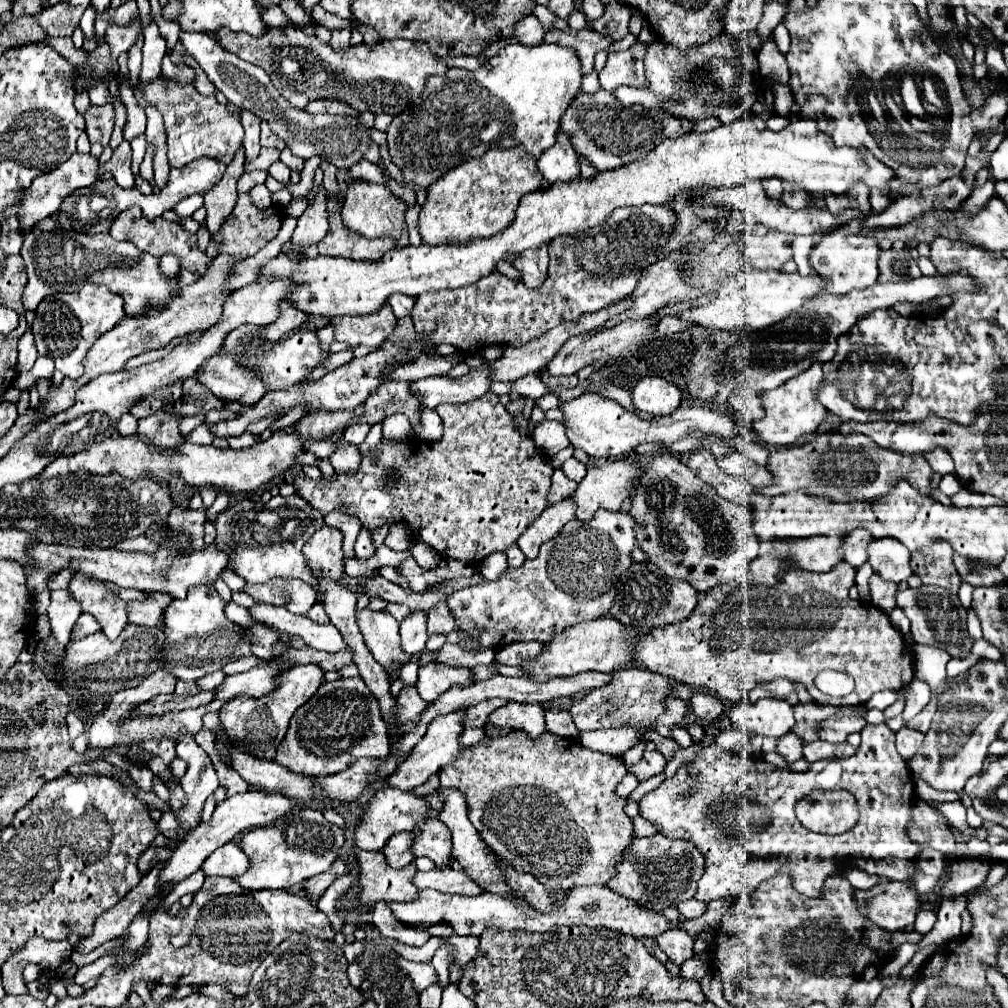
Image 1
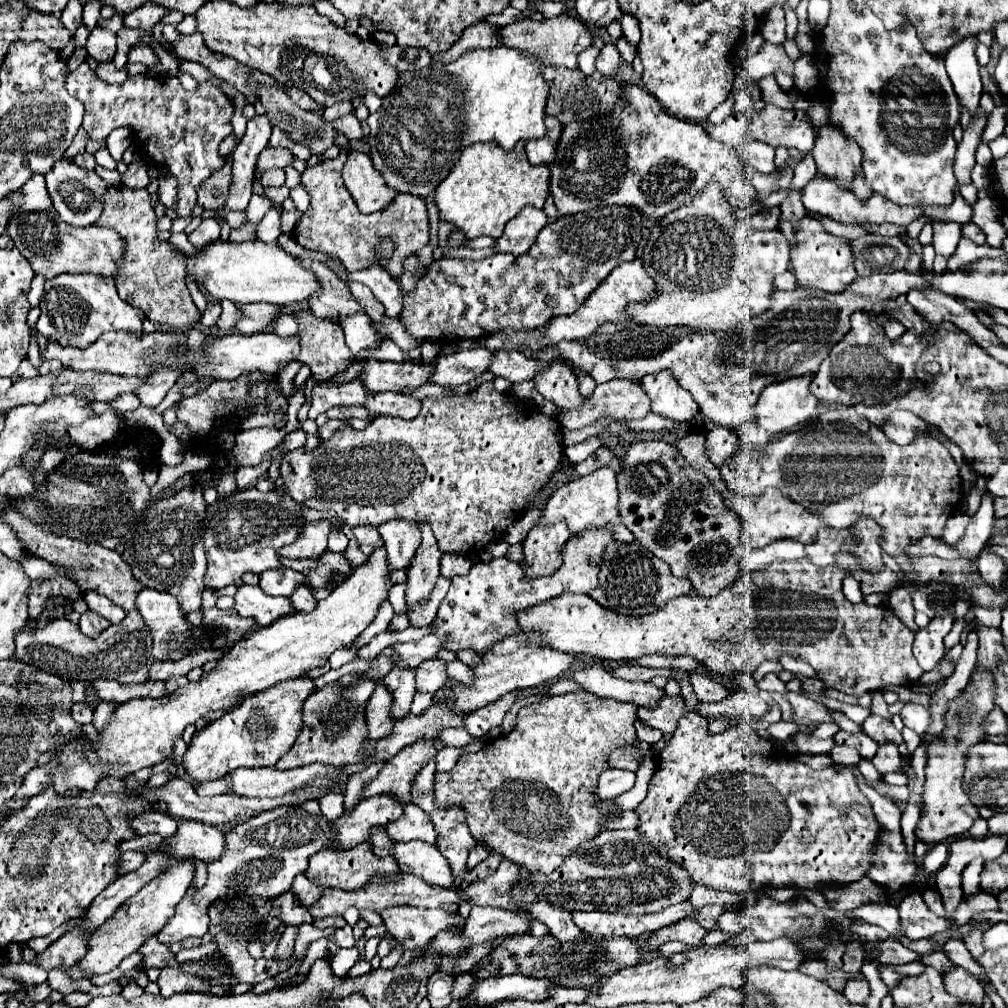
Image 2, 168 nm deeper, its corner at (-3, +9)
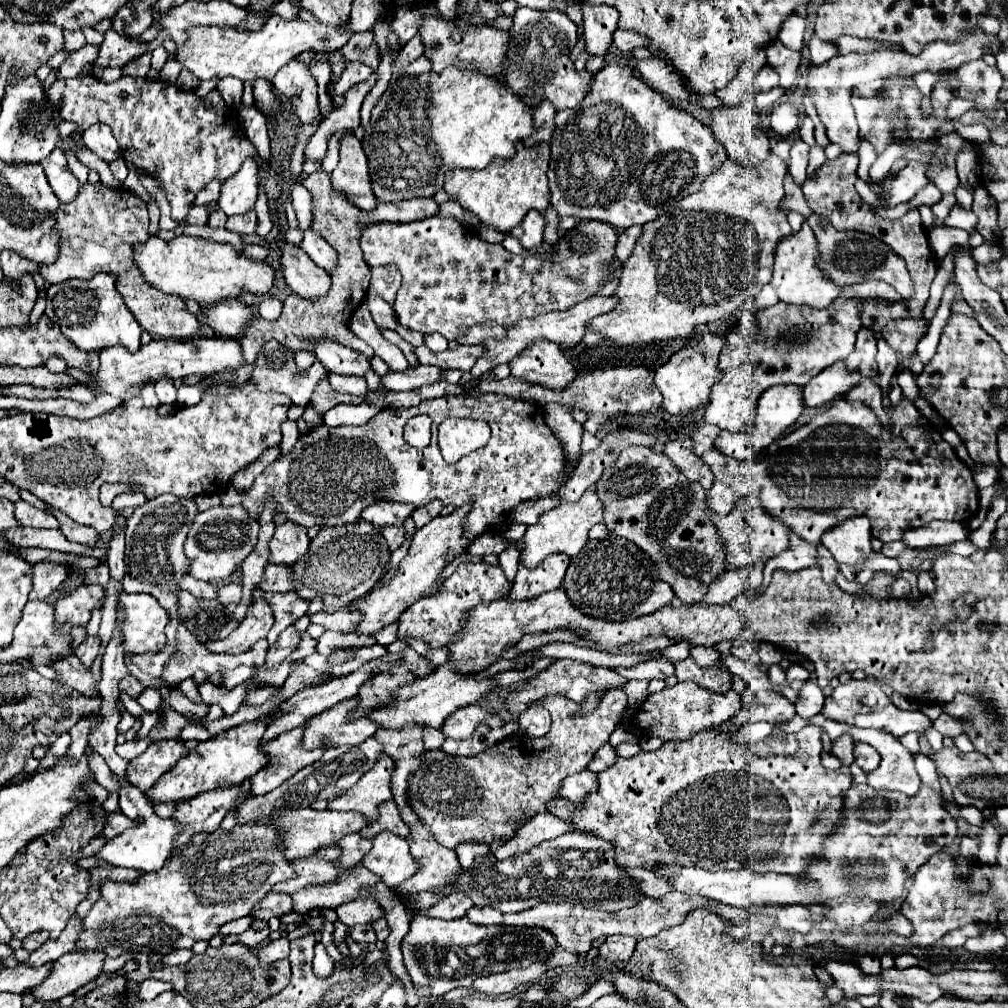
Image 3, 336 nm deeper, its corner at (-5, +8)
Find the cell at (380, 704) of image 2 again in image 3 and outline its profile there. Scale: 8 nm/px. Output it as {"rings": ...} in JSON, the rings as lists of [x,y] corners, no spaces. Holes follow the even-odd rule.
{"rings":[[[353,696],[313,716],[303,734],[303,746],[307,746],[307,750],[313,750],[313,746],[319,746],[323,742],[331,742],[333,746],[343,746],[343,744],[357,746],[367,738],[375,736],[377,726],[371,718],[363,716],[363,718],[349,720],[349,714],[357,710],[357,706],[359,706],[359,698]]]}

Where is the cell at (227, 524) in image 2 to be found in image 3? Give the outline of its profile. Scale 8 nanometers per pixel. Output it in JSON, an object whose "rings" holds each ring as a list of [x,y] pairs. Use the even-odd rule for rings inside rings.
{"rings":[[[213,506],[205,512],[199,512],[185,542],[185,554],[191,562],[189,574],[203,582],[229,578],[257,544],[257,534],[259,522],[251,520],[243,508],[235,510],[235,506]]]}

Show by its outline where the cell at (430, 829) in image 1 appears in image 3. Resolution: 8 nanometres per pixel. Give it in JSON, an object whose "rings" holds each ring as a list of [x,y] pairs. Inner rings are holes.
{"rings":[[[393,800],[383,802],[381,810],[383,810],[383,814],[379,816],[379,820],[375,820],[371,826],[365,826],[359,834],[363,834],[363,838],[375,838],[383,830],[389,830],[389,832],[393,832],[397,836],[407,838],[409,836],[409,826],[403,822],[403,818],[401,818],[401,814],[397,810],[397,804]]]}

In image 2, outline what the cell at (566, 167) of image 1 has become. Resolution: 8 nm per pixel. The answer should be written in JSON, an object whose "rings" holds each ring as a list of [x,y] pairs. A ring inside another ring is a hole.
{"rings":[[[547,115],[545,117],[545,127],[547,127],[547,133],[545,133],[543,139],[527,141],[527,145],[525,145],[527,159],[533,165],[539,165],[539,163],[547,163],[549,165],[553,161],[553,157],[555,157],[555,147],[557,147],[557,141],[559,141],[563,125],[557,121],[557,117]]]}

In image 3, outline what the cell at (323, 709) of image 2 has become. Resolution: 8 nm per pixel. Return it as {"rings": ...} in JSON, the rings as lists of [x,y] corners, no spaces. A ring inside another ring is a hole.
{"rings":[[[307,722],[265,744],[267,754],[271,754],[271,762],[251,778],[253,794],[261,796],[275,790],[301,768],[317,762],[323,756],[323,752],[331,746],[331,744],[325,744],[315,750],[305,750],[303,748],[305,728],[307,728]]]}

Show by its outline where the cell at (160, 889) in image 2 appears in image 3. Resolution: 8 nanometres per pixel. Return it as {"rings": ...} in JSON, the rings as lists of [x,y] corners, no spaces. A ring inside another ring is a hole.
{"rings":[[[77,950],[63,954],[63,958],[53,962],[51,976],[43,984],[31,988],[31,992],[37,1000],[57,1002],[95,980],[103,972],[105,958],[107,954],[103,950]]]}

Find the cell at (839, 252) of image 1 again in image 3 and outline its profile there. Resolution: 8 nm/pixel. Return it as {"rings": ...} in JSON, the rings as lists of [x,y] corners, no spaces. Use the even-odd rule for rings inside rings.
{"rings":[[[803,222],[801,230],[791,234],[789,238],[781,240],[775,250],[775,266],[773,266],[771,284],[777,290],[779,300],[785,300],[789,304],[811,304],[815,308],[829,308],[831,306],[831,302],[841,294],[843,288],[823,274],[817,260],[819,260],[817,240],[813,236],[811,226],[807,222]]]}

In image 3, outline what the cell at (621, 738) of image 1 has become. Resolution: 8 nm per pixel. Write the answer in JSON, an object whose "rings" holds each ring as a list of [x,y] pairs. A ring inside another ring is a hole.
{"rings":[[[679,682],[677,686],[667,686],[665,690],[651,694],[635,712],[635,728],[647,736],[659,736],[661,740],[681,740],[703,728],[717,728],[725,720],[731,720],[741,708],[741,696],[735,690],[727,694],[715,694],[699,688],[695,682]]]}

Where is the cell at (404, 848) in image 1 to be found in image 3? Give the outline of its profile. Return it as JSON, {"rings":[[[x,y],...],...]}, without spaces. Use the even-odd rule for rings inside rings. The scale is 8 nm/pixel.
{"rings":[[[347,834],[347,838],[343,838],[343,842],[339,842],[339,846],[343,848],[343,856],[341,856],[343,866],[355,866],[371,850],[373,842],[359,834]]]}

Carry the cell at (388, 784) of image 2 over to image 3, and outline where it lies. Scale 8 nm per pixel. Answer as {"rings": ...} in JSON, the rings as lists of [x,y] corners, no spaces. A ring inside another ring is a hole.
{"rings":[[[387,754],[379,756],[379,762],[359,778],[359,782],[343,794],[343,798],[335,798],[329,802],[329,810],[355,810],[367,814],[367,818],[379,818],[379,804],[393,800],[391,792],[391,776],[395,770],[395,760]]]}

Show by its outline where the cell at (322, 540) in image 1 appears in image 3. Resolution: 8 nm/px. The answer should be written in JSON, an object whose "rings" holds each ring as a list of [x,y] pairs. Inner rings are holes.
{"rings":[[[285,522],[281,526],[275,526],[275,536],[269,542],[271,550],[271,564],[287,564],[293,566],[295,562],[303,560],[303,556],[309,550],[309,536],[307,528],[299,526],[295,522]]]}

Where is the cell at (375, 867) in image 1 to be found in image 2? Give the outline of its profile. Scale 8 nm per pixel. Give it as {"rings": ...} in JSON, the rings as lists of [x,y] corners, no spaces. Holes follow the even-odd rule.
{"rings":[[[361,843],[355,845],[353,849],[345,849],[345,851],[327,851],[321,849],[319,853],[315,853],[309,861],[309,867],[305,871],[305,875],[313,881],[317,881],[317,885],[321,887],[333,887],[333,889],[343,889],[343,891],[357,891],[361,889],[371,877],[385,877],[391,873],[399,873],[397,861],[393,857],[375,857],[371,853],[371,845],[369,843]]]}

